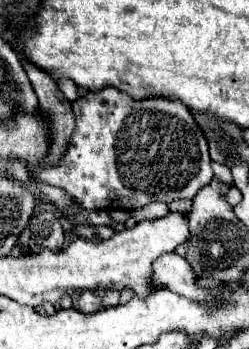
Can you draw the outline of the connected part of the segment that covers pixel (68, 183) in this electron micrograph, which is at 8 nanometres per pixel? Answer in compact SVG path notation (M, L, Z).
M106 87L98 93L86 93L78 97L72 101L72 109L76 117L76 129L70 137L70 145L58 163L44 165L40 169L38 179L66 191L88 211L132 211L152 201L170 203L174 199L192 199L214 177L206 139L194 123L192 113L176 99L134 99L114 87Z

